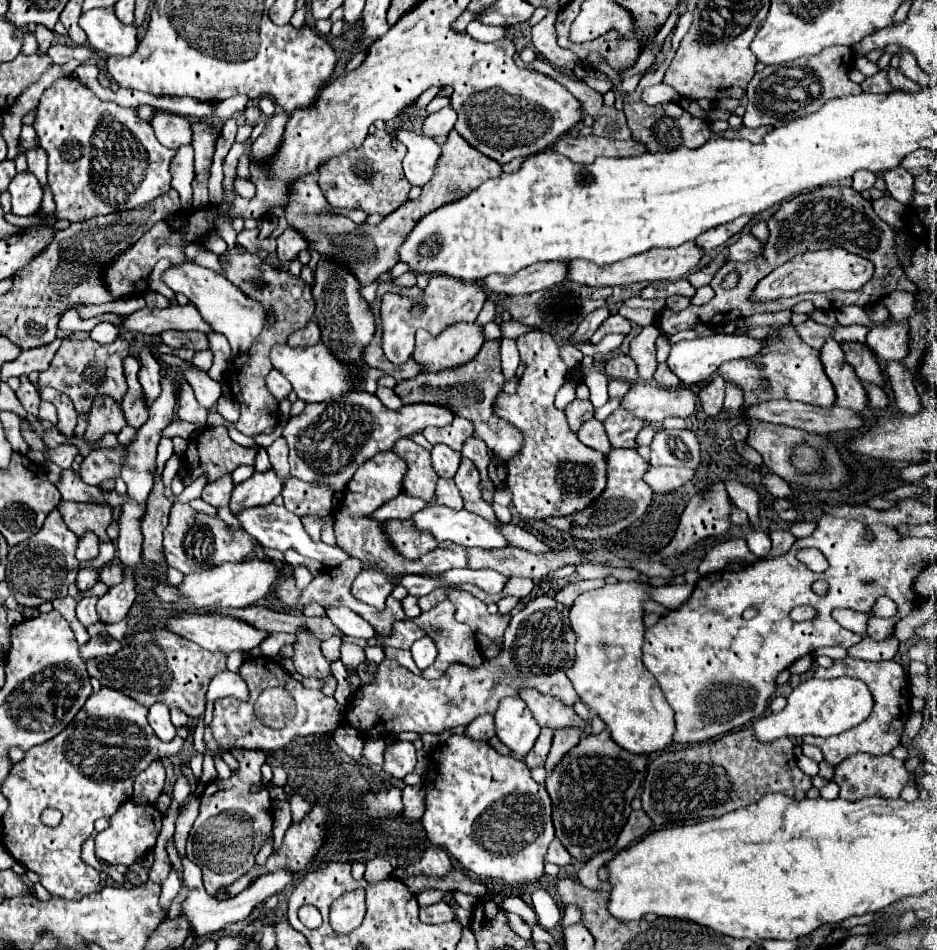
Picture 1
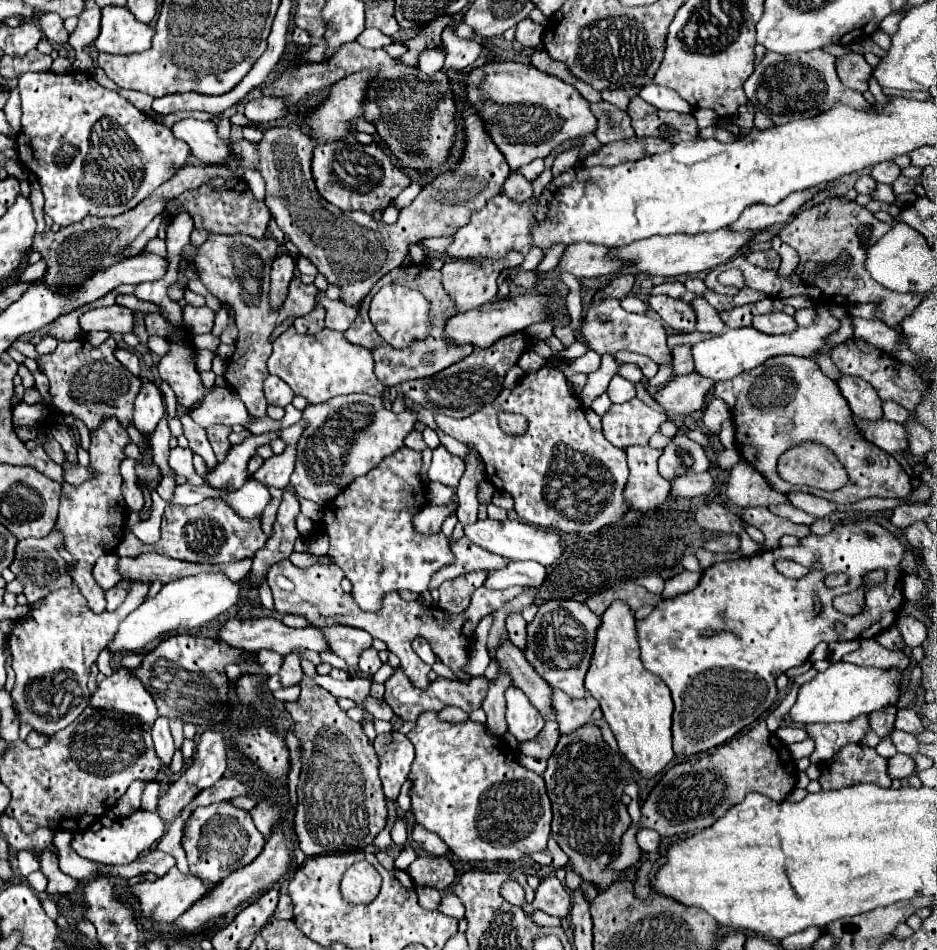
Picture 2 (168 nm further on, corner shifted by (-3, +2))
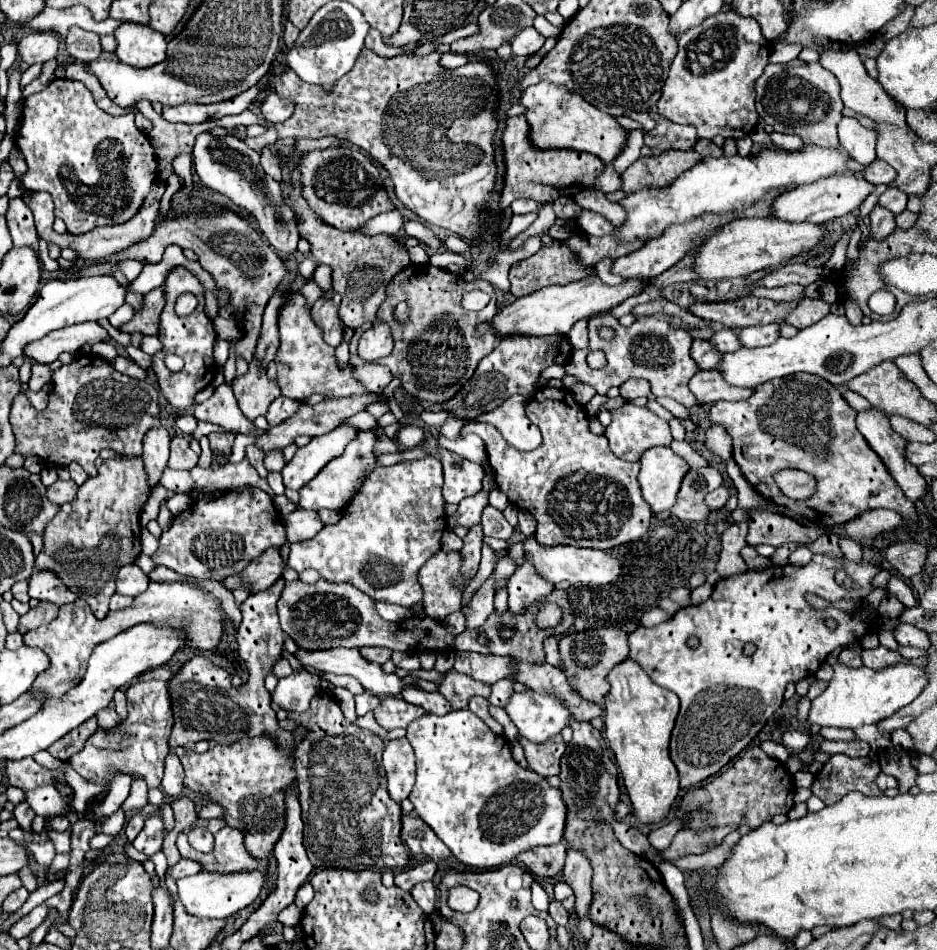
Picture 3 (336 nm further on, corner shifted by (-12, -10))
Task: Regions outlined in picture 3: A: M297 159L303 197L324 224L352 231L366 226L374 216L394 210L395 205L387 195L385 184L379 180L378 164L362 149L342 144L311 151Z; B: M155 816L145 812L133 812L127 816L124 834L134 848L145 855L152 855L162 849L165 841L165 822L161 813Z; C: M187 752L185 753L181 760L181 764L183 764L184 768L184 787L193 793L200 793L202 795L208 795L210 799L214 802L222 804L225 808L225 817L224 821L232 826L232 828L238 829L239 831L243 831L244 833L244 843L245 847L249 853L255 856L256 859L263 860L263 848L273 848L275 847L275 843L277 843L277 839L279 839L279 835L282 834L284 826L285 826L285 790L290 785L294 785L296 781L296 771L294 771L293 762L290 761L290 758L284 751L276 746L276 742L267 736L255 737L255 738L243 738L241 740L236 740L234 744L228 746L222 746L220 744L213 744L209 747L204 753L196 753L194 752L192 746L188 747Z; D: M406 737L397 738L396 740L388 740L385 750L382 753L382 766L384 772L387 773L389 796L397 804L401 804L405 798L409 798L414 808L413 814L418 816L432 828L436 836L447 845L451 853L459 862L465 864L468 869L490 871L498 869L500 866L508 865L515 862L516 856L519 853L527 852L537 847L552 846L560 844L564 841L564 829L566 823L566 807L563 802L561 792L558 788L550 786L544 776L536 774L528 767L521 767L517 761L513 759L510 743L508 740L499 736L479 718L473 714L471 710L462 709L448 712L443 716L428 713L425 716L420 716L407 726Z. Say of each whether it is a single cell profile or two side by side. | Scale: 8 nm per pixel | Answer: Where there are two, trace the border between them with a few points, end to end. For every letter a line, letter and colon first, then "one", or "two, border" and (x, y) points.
A: one
B: two, border (146, 816), (142, 827), (132, 842)
C: one
D: two, border (406, 736), (415, 758), (415, 780), (408, 793), (408, 797)

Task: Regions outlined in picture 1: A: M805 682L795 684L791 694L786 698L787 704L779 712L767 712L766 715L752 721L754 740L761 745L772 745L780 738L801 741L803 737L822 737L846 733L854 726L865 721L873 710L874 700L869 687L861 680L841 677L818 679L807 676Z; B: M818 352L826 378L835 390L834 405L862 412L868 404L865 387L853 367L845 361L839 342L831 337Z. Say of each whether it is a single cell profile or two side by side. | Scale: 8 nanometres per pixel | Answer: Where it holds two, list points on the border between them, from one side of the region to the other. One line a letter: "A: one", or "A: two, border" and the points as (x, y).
A: one
B: one

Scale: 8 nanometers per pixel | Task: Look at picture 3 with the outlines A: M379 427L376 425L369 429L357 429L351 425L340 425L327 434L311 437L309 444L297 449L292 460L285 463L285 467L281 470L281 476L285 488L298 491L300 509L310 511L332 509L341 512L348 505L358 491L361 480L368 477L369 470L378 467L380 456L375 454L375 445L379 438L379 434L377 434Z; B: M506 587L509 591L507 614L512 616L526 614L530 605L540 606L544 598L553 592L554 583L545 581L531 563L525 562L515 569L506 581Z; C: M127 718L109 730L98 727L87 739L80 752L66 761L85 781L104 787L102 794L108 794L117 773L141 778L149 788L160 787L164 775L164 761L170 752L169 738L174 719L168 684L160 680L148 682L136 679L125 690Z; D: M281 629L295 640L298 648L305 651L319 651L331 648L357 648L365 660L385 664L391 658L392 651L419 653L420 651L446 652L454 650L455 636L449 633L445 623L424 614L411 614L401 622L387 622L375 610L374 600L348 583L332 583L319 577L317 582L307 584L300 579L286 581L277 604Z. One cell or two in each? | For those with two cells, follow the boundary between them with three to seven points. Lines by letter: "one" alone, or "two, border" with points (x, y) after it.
A: two, border (358, 429), (354, 437), (344, 447), (342, 453), (331, 459), (298, 491)
B: one
C: one
D: two, border (357, 648), (362, 646), (381, 646), (387, 647), (391, 651)

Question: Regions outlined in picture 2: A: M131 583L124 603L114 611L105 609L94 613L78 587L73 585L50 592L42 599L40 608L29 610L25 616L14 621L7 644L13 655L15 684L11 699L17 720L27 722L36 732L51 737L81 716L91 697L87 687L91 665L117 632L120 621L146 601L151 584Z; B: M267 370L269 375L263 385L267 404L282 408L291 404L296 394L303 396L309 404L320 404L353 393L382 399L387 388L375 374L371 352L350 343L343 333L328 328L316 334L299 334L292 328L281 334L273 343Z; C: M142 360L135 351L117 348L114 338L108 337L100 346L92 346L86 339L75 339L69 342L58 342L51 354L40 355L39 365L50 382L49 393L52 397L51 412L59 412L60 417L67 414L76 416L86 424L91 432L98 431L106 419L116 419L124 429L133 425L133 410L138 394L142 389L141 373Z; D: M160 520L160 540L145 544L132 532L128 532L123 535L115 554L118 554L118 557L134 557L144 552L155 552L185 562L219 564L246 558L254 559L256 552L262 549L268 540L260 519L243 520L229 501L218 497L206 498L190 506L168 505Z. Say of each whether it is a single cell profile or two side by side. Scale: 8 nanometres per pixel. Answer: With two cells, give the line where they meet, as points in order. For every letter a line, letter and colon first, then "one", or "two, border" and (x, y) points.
A: one
B: two, border (269, 375), (276, 375), (280, 378), (294, 395)
C: two, border (117, 349), (113, 352), (117, 361), (138, 376)
D: one

